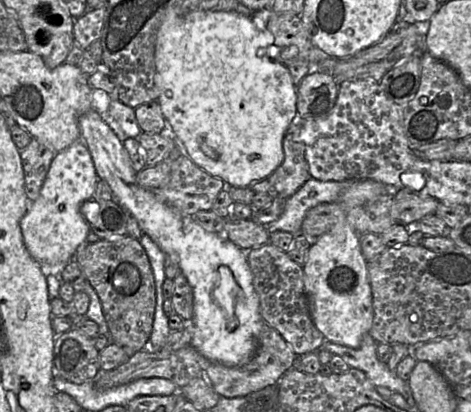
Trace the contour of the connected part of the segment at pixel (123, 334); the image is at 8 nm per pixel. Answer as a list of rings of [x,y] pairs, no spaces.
[[[126,235],[99,239],[94,243],[84,242],[75,254],[74,259],[79,263],[85,273],[86,280],[95,289],[100,299],[112,341],[120,346],[129,356],[145,349],[148,346],[153,327],[156,290],[150,261],[139,240]]]

